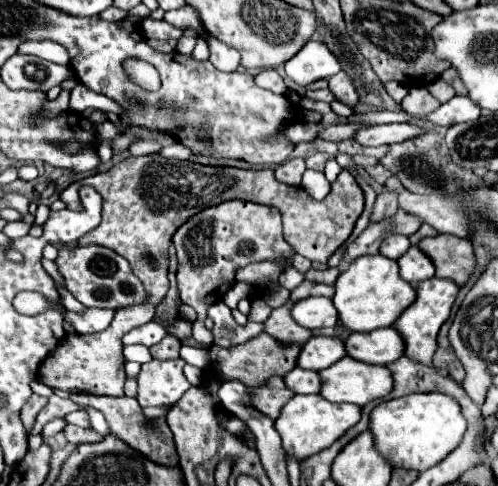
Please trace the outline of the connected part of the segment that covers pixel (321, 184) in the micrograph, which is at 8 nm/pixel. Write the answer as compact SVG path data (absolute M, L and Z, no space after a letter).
M305 170L303 174L303 182L301 186L315 198L315 200L323 200L331 188L331 184L327 182L325 174L323 172L317 172L317 170Z

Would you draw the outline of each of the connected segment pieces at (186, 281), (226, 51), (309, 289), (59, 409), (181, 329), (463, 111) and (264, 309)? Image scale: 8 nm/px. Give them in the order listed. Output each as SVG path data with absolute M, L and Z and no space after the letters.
M229 200L195 214L175 232L173 244L179 260L176 279L180 300L197 312L197 320L193 322L193 338L207 342L209 346L213 344L213 334L203 326L207 308L221 300L221 296L233 286L235 272L247 264L277 258L283 258L283 266L289 268L295 254L283 240L281 212L277 208L243 200Z
M205 36L207 44L209 44L209 62L219 68L219 70L225 70L225 72L235 72L239 68L239 52L233 50L231 46L219 42L217 38L213 36Z
M303 280L295 290L291 290L291 296L287 298L287 306L303 300L303 298L309 298L309 296L333 296L335 294L335 288L333 286L327 286L327 284L315 284L315 282L307 282Z
M51 396L49 398L49 404L39 412L35 424L31 431L31 435L41 434L41 428L53 420L53 418L65 418L69 412L85 409L87 412L95 412L93 408L88 406L79 405L73 402L71 399L59 398L59 396Z
M177 318L177 322L173 322L173 324L167 328L167 332L169 332L169 334L173 334L173 336L177 336L177 338L191 336L191 322Z
M453 96L449 102L441 104L429 120L437 126L453 126L457 122L469 122L479 118L479 106L475 106L467 96Z
M257 298L255 302L251 302L251 310L249 310L251 322L265 322L269 314L271 314L271 308L265 304L263 298Z

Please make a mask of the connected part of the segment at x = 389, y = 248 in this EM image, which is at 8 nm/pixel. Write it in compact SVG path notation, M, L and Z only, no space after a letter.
M391 234L389 238L385 238L379 246L379 254L391 258L391 260L397 260L399 256L403 256L407 252L407 248L411 246L409 238L403 236L403 234Z

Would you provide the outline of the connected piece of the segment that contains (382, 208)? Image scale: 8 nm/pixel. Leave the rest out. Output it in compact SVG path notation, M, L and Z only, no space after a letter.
M383 190L383 192L377 196L377 200L375 200L373 214L371 214L371 222L379 222L379 220L383 220L385 216L391 218L395 212L397 212L397 194Z

